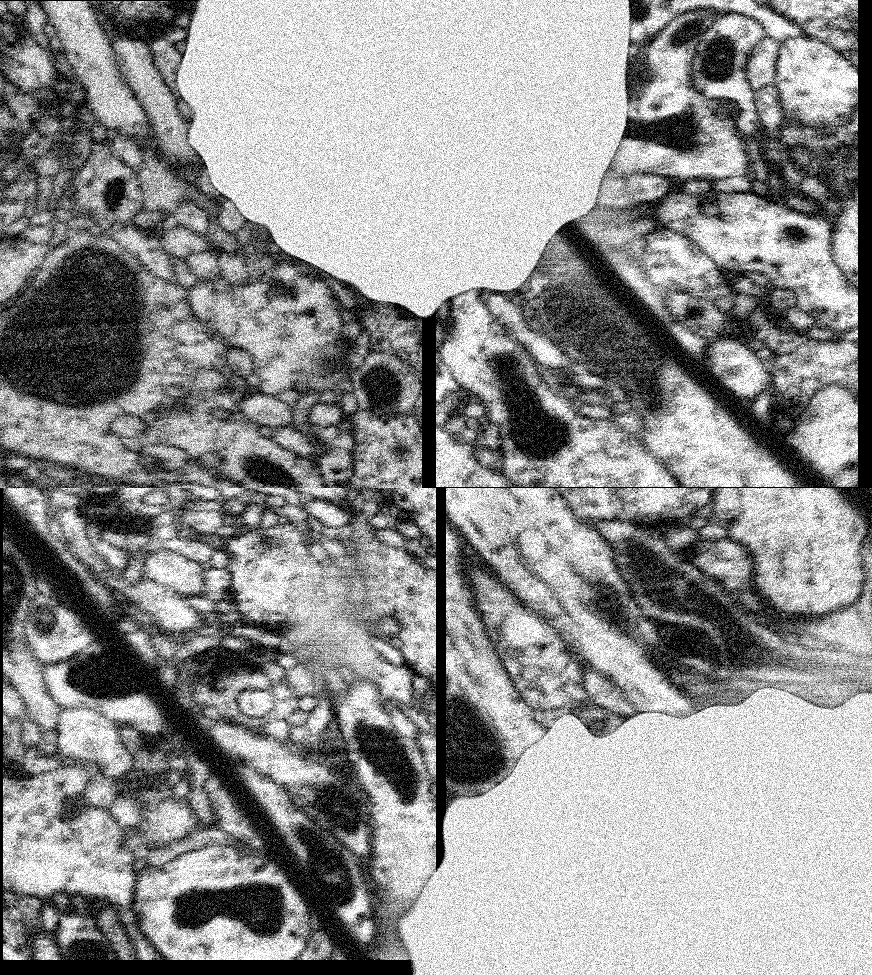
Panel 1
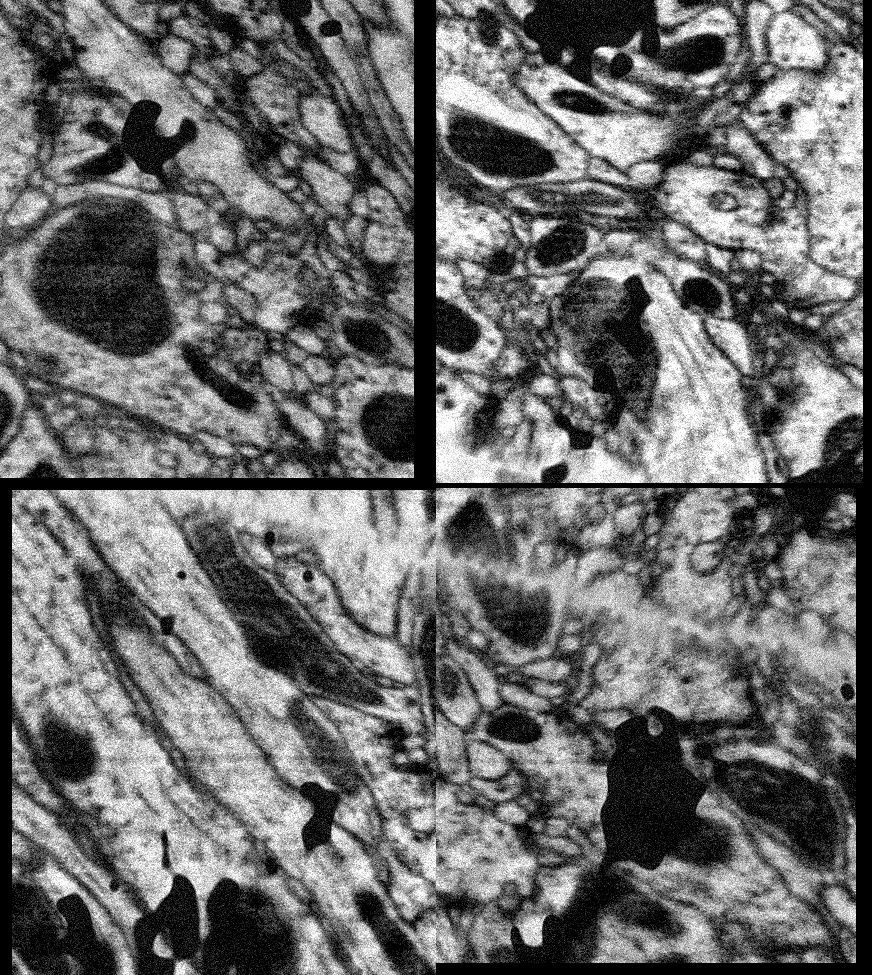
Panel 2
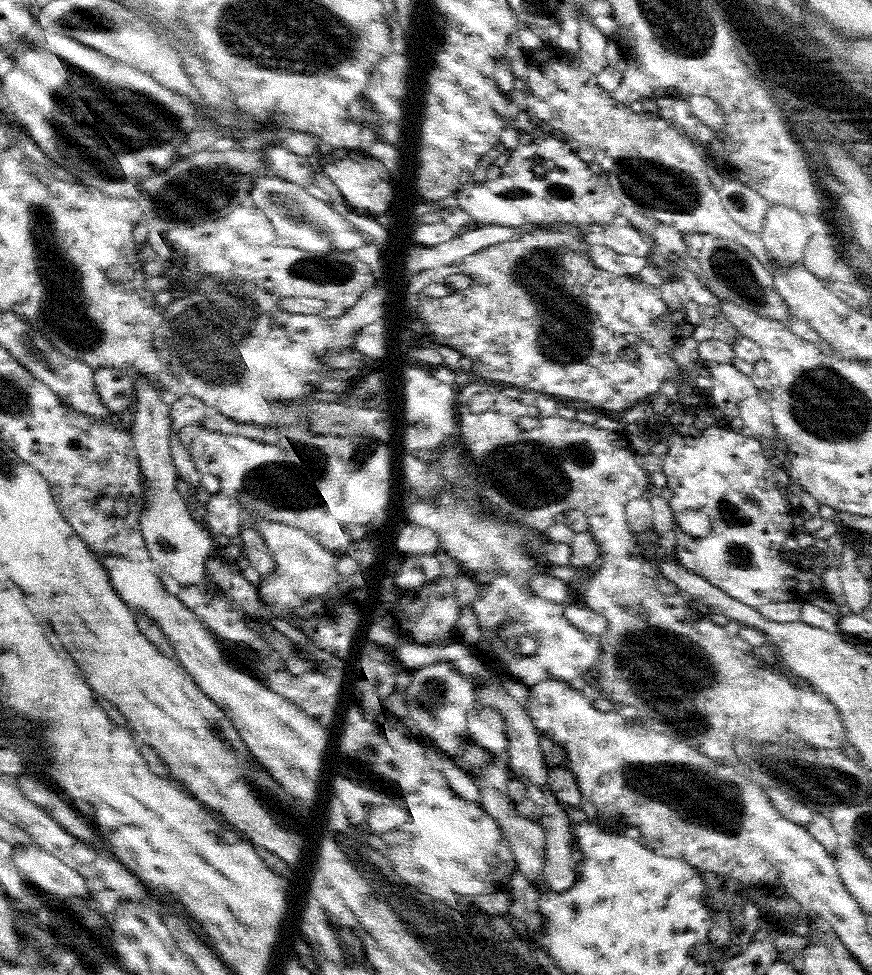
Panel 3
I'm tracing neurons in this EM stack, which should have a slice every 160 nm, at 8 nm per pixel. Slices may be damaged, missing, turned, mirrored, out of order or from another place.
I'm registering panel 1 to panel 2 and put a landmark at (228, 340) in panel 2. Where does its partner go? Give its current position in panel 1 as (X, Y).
(220, 386)

